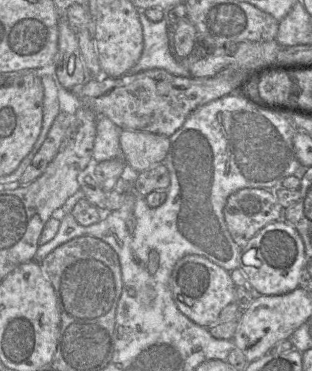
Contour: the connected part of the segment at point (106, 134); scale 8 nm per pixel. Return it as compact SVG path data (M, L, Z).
M100 115L96 123L96 136L92 157L99 163L121 157L120 129L106 116Z

